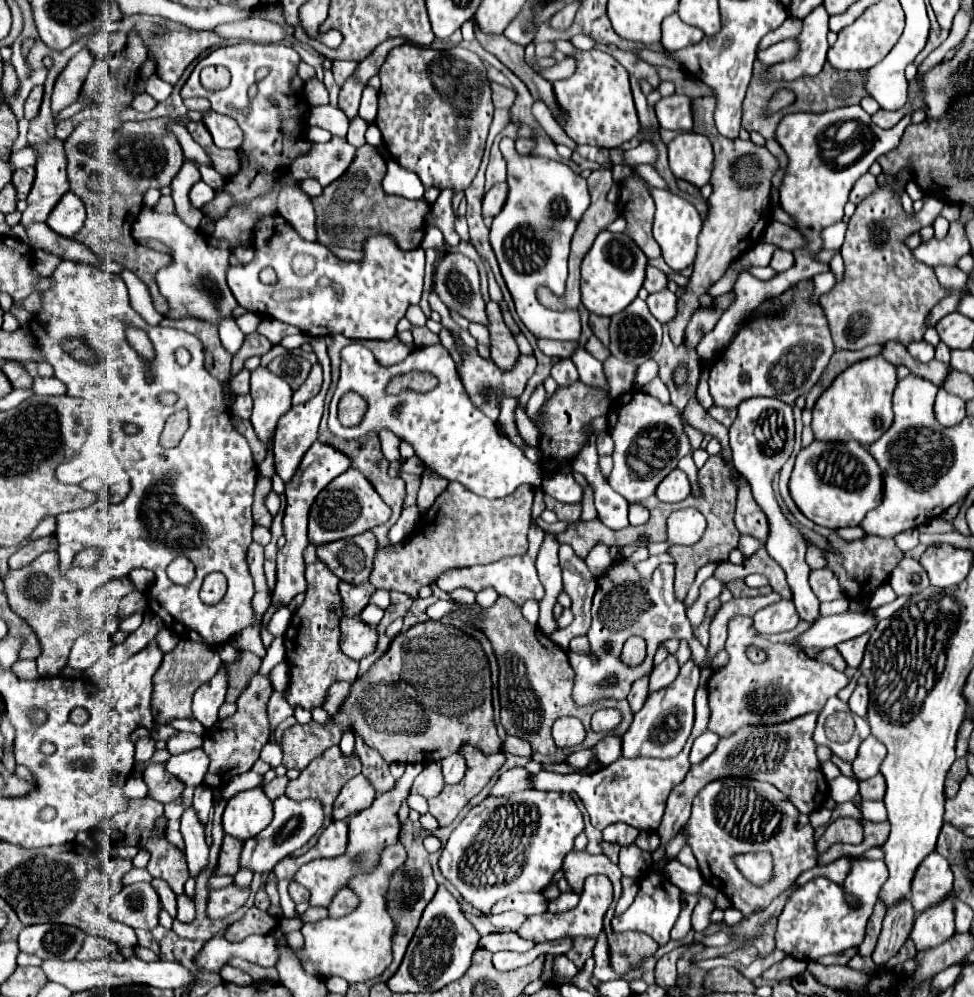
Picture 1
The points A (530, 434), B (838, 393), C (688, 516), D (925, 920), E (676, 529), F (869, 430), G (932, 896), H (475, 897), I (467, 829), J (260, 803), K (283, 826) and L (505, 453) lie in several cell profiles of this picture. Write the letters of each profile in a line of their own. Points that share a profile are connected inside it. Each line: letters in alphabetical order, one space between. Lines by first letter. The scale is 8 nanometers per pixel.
A
B F
C E
D
G
H I
J
K
L

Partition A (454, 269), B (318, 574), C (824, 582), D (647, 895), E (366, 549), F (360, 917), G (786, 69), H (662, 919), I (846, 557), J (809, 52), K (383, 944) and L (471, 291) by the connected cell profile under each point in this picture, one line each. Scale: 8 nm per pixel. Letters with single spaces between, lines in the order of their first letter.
A L
B
C
D H
E
F K
G J
I

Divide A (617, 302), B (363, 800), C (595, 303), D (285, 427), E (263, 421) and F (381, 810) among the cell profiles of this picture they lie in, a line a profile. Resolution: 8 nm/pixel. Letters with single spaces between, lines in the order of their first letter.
A C
B
D
E
F

